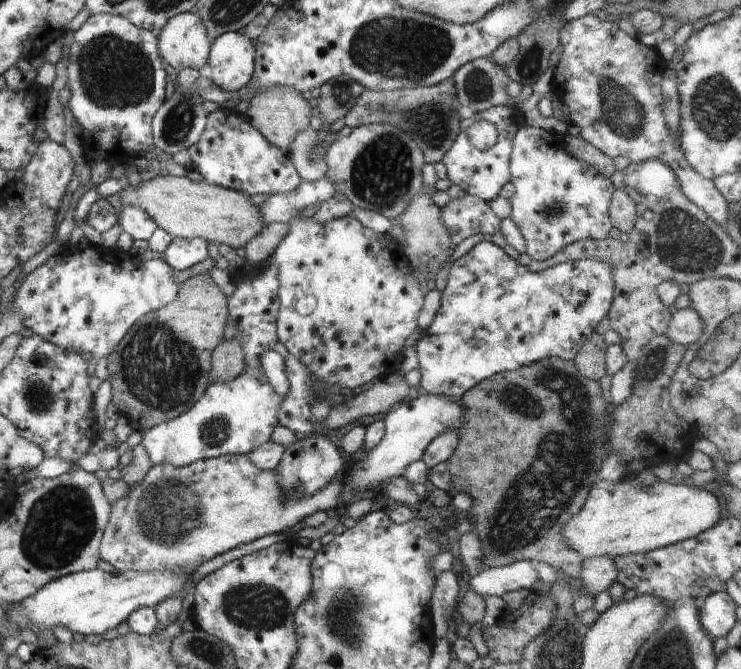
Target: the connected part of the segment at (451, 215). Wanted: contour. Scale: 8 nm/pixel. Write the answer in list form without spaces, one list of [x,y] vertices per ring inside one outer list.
[[[474,195],[450,199],[441,208],[440,214],[454,247],[468,236],[494,235],[501,227],[501,220],[494,214],[490,205]]]

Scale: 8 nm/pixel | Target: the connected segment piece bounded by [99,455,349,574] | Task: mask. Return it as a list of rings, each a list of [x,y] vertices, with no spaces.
[[[224,455],[199,460],[185,467],[152,465],[140,484],[129,486],[130,492],[111,505],[111,513],[100,541],[100,560],[112,564],[119,573],[128,570],[174,570],[176,574],[190,574],[204,562],[234,550],[241,544],[280,534],[310,518],[314,512],[328,512],[349,495],[346,482],[335,479],[310,496],[288,498],[280,486],[280,480],[282,476],[277,469],[260,470],[247,455]]]

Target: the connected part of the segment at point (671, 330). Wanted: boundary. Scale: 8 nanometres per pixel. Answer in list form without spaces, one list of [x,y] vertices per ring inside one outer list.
[[[692,307],[678,309],[671,314],[670,326],[665,332],[670,342],[682,344],[687,348],[697,344],[698,338],[702,336],[704,322],[700,320],[698,312]]]

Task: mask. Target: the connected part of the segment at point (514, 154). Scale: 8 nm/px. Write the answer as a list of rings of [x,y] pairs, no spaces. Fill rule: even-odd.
[[[528,125],[518,129],[513,138],[509,168],[511,182],[516,192],[510,199],[512,214],[509,217],[514,220],[518,230],[522,233],[526,242],[525,253],[532,258],[532,261],[548,260],[564,246],[576,241],[588,238],[602,240],[608,237],[608,232],[613,227],[609,208],[616,188],[610,179],[602,176],[593,166],[572,158],[566,152],[564,145],[561,134]]]

